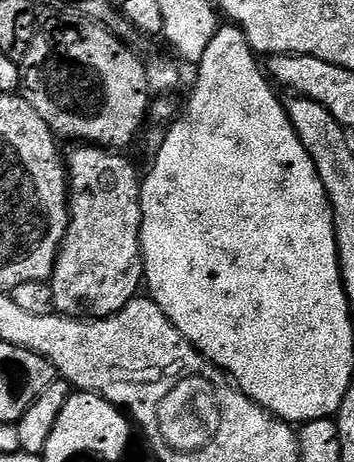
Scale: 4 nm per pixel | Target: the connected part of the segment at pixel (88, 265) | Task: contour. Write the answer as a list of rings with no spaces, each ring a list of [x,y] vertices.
[[[90,143],[75,147],[66,158],[69,178],[69,208],[71,222],[59,253],[55,257],[55,270],[49,282],[53,291],[55,313],[64,317],[98,319],[111,317],[140,296],[144,284],[143,249],[139,245],[141,215],[141,173],[122,152],[96,147]]]

